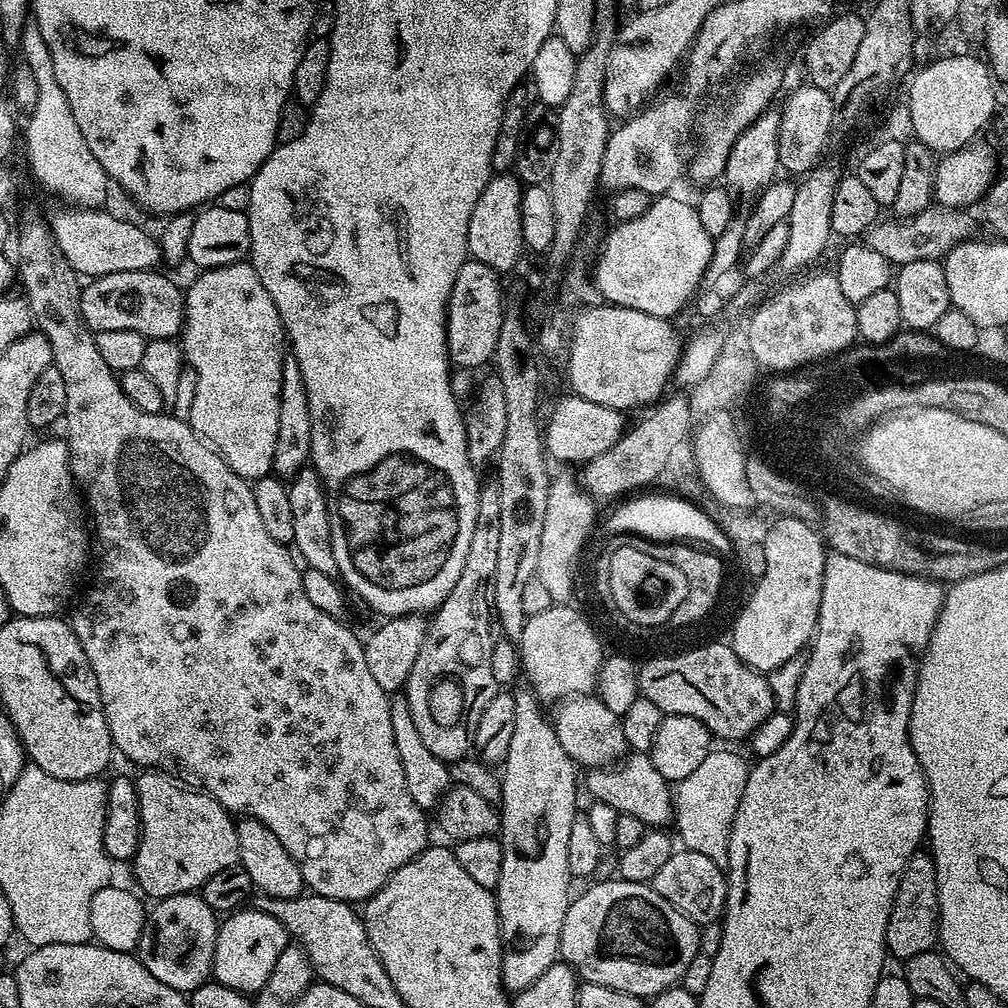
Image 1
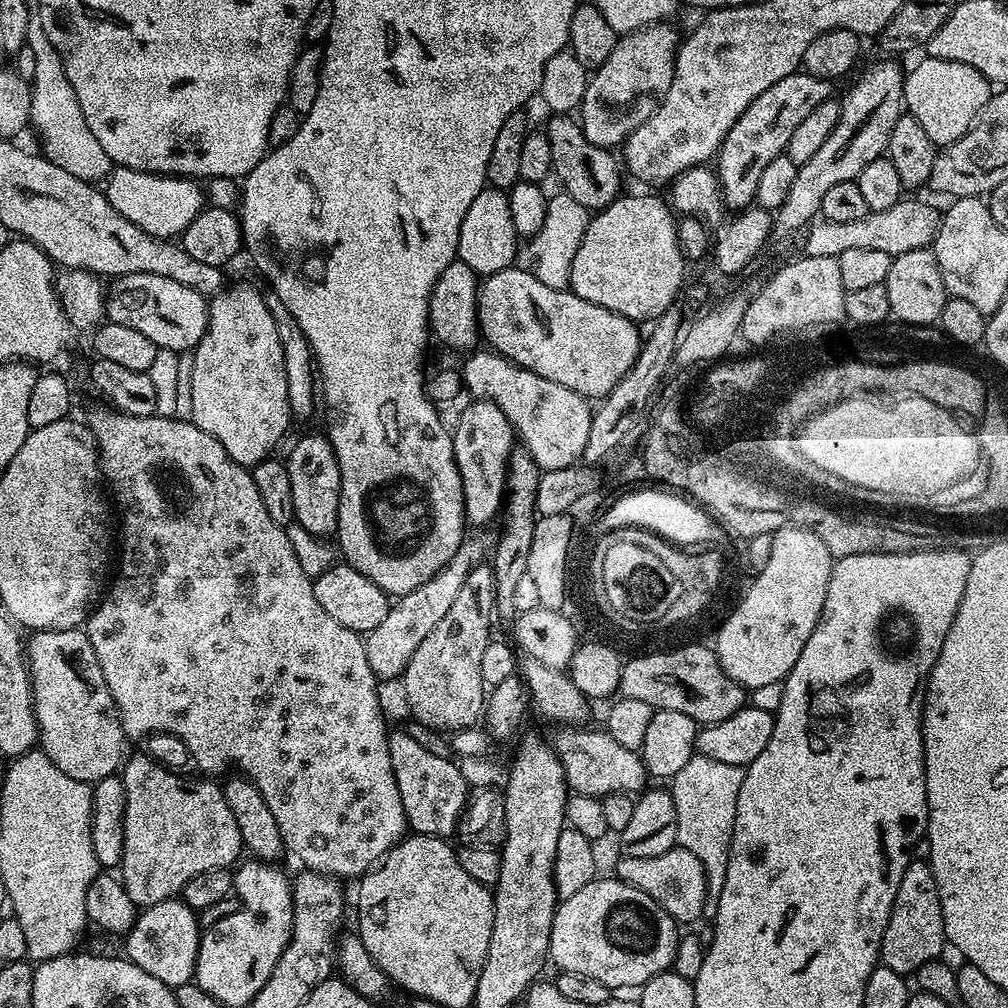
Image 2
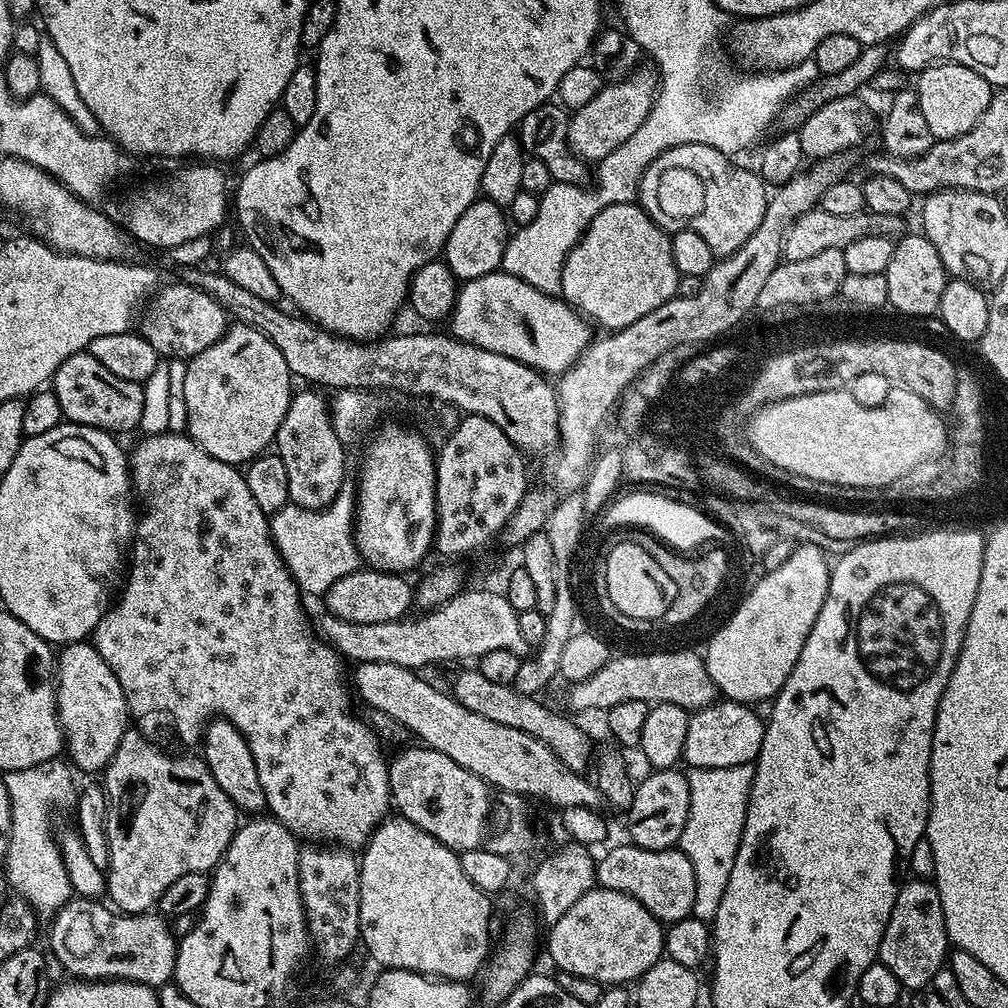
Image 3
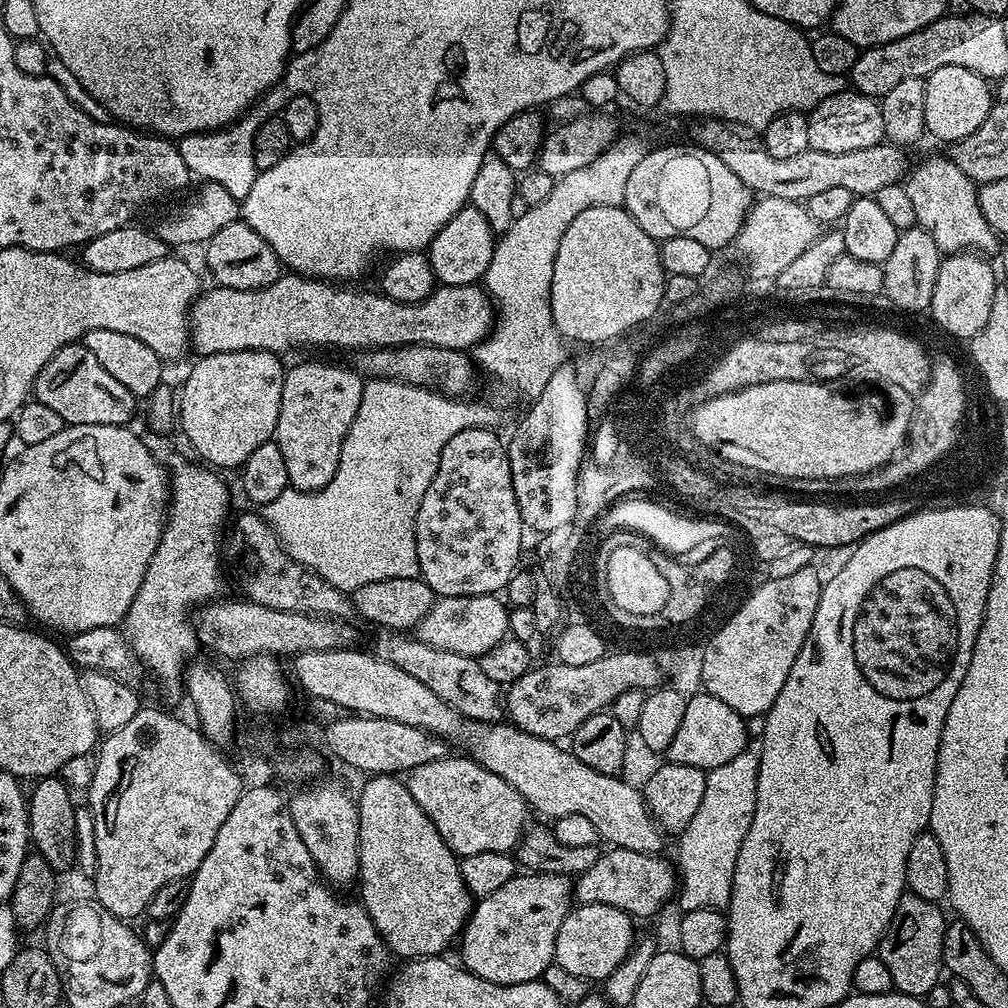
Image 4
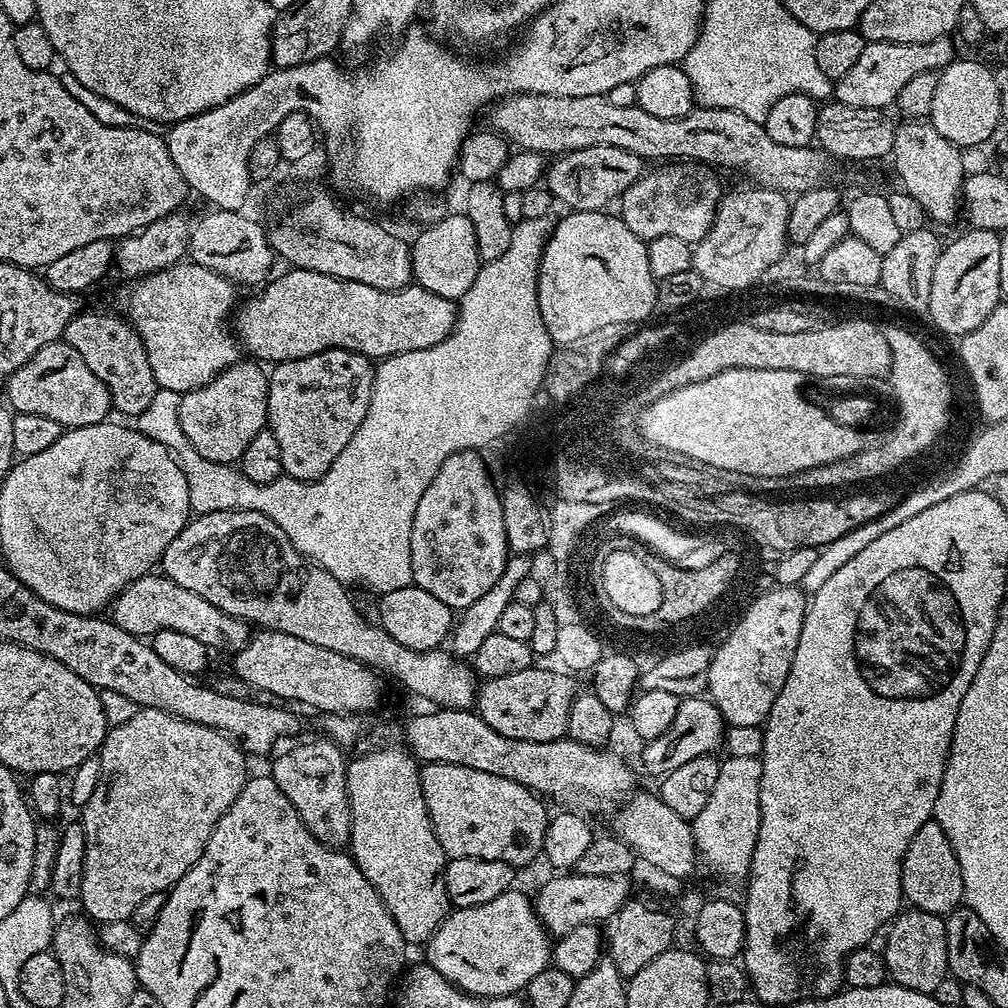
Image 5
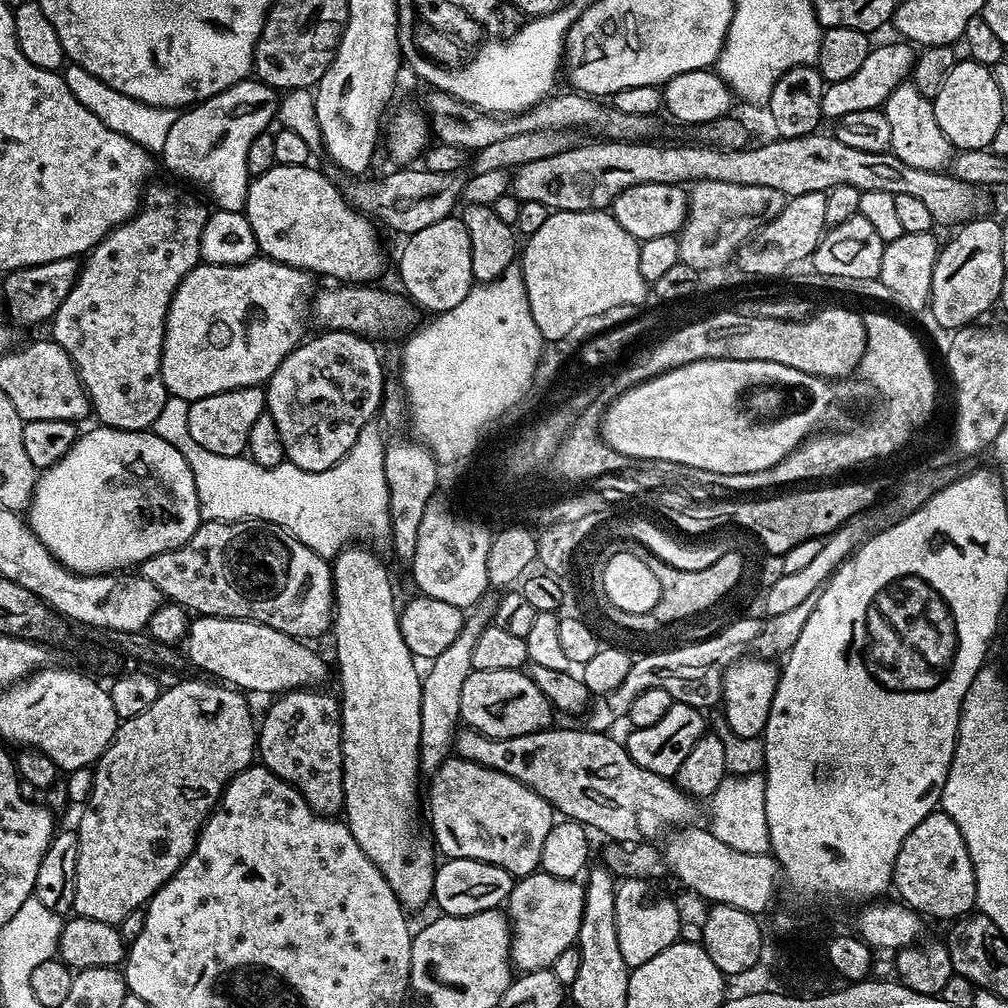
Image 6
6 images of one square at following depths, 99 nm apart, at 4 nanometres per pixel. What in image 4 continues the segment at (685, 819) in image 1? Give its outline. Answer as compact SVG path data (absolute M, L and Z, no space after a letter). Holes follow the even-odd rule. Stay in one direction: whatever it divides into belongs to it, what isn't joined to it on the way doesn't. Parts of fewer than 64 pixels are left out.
M746 750L730 762L711 769L706 778L706 794L690 818L690 826L679 833L678 901L681 913L690 910L727 909L734 886L734 866L738 866L738 850L746 842L746 830L754 822L754 806L758 802L758 770L760 757Z

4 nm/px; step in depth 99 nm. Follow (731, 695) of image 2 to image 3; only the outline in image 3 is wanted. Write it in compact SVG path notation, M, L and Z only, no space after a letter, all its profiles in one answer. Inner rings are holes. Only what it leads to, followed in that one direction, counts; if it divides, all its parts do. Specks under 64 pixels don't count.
M676 655L676 656L651 656L641 657L640 659L620 660L620 663L613 663L608 660L598 674L594 674L585 680L577 680L571 685L568 692L568 704L576 712L588 712L591 708L601 708L607 710L618 706L618 702L648 702L654 704L673 704L682 706L689 710L704 708L717 699L718 691L714 681L711 680L710 674L703 672L700 667L700 661L695 656Z

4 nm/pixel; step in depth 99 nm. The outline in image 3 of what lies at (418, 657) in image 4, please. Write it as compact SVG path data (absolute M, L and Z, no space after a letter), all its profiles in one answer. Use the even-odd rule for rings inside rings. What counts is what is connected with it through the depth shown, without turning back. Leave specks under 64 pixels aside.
M475 667L468 668L465 672L460 672L452 680L451 695L455 696L456 701L462 706L466 706L466 710L474 710L474 714L482 714L482 718L490 718L490 722L502 722L502 726L514 726L514 730L522 730L526 734L530 734L534 738L538 738L546 746L550 746L550 750L554 750L554 754L560 759L571 772L583 773L584 767L589 767L590 761L594 756L594 747L588 741L588 736L575 724L572 720L567 720L558 712L551 712L546 705L536 696L526 696L516 691L511 684L501 686L499 682L489 682Z

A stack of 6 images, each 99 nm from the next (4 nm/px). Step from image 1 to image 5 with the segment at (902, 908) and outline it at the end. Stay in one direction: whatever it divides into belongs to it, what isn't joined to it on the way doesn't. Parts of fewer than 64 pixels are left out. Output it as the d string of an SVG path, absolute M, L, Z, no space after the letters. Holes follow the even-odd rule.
M909 907L887 925L888 937L884 940L882 951L891 983L900 984L906 990L918 990L929 994L938 990L938 982L942 982L942 978L950 974L944 922L943 916L935 916L921 908Z

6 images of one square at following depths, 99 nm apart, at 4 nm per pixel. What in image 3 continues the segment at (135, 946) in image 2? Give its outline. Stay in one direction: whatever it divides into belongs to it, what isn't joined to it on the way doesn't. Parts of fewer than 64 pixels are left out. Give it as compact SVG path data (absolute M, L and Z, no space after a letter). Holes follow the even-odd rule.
M73 898L51 917L48 944L57 962L69 972L67 975L91 981L129 980L155 989L169 983L178 943L177 933L172 933L168 925L171 923L159 914L121 914L100 903L104 902Z

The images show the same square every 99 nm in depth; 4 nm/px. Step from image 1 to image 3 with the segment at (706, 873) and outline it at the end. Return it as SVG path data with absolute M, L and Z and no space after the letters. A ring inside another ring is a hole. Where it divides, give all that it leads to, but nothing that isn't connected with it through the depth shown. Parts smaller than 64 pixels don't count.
M623 842L612 848L604 857L599 857L596 866L596 884L602 888L625 892L634 897L654 918L665 925L678 922L692 915L694 906L694 866L690 866L690 858L680 851L679 847L666 850L646 850L637 844Z

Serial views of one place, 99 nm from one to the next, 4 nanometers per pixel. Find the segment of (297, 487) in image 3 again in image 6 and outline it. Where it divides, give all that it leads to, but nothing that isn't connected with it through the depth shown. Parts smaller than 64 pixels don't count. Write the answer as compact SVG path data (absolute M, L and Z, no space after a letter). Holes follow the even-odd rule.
M324 330L319 334L321 336L316 336L313 340L311 338L305 339L293 352L286 354L286 358L282 360L282 366L278 366L278 370L274 370L274 374L266 385L266 411L274 418L274 422L278 426L278 434L282 434L285 461L298 466L298 470L310 470L311 472L330 470L346 455L350 450L350 446L354 446L360 431L369 427L371 420L368 419L379 413L380 402L384 399L384 386L386 383L384 364L380 361L380 352L372 345L375 343L369 337L359 336L357 332L333 332L331 330Z

